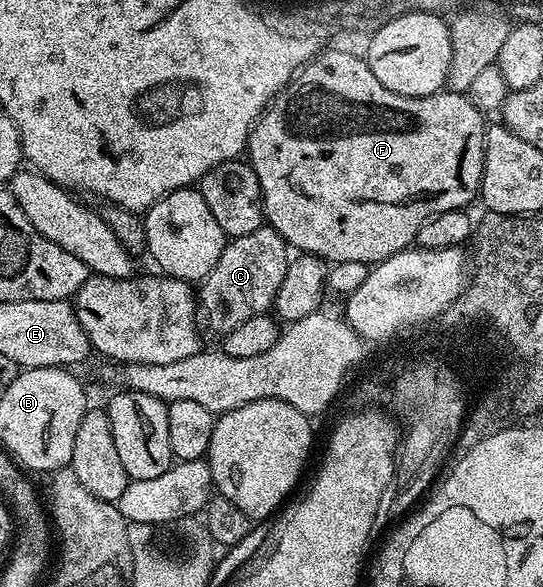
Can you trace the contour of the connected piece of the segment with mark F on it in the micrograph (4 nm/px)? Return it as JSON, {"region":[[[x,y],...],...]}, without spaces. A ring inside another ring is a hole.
{"region":[[[328,49],[314,57],[281,91],[251,130],[247,140],[246,157],[251,163],[257,180],[261,180],[263,216],[266,225],[274,228],[287,242],[288,247],[299,252],[314,254],[334,264],[341,261],[361,261],[366,264],[384,262],[389,256],[408,249],[415,242],[417,232],[433,214],[461,210],[480,197],[483,185],[483,144],[485,141],[485,114],[475,106],[466,93],[440,92],[424,98],[406,98],[389,92],[369,68],[366,57],[359,58],[350,49]]]}

